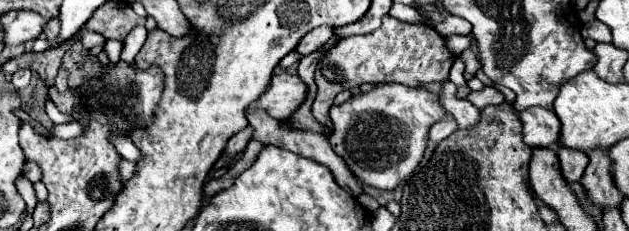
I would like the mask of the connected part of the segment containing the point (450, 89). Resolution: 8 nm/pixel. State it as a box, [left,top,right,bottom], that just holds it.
[438,81,480,129]

